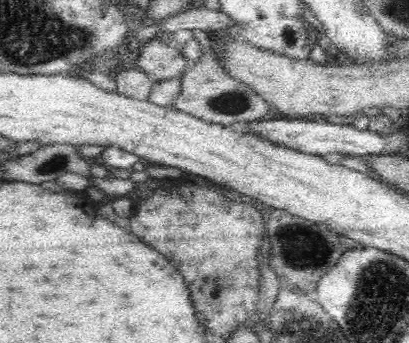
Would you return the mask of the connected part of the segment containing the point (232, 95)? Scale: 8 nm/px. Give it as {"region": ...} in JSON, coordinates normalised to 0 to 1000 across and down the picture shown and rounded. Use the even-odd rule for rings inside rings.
{"region":[[[496,87],[469,90],[494,146],[494,163],[479,187],[465,187],[445,222],[445,268],[425,292],[421,315],[445,324],[504,356],[575,370],[584,359],[653,344],[667,332],[663,309],[621,268],[616,254],[579,236],[553,207],[548,184],[526,163],[516,140],[511,96]]]}

